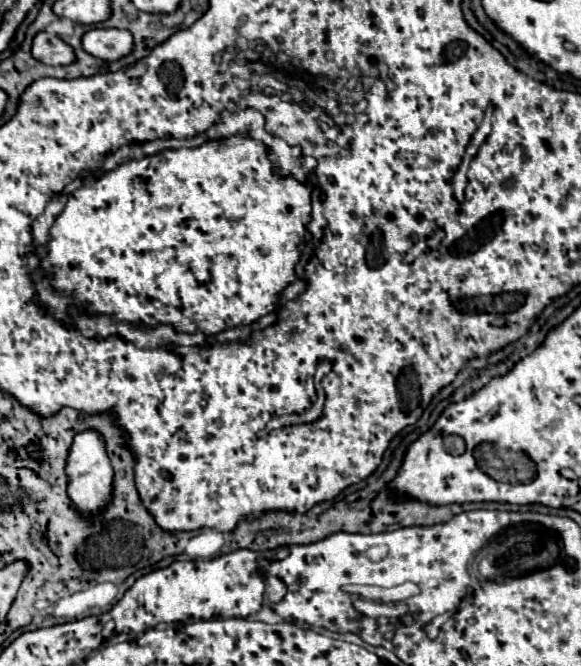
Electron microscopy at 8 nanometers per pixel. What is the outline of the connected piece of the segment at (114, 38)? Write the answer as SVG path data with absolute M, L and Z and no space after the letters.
M90 29L82 37L82 47L104 61L118 61L132 53L134 37L126 29Z

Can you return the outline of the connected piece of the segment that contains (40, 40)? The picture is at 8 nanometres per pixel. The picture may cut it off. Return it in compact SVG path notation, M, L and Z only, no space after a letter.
M42 31L34 37L32 57L46 65L70 65L74 61L74 49L66 45L58 35Z

